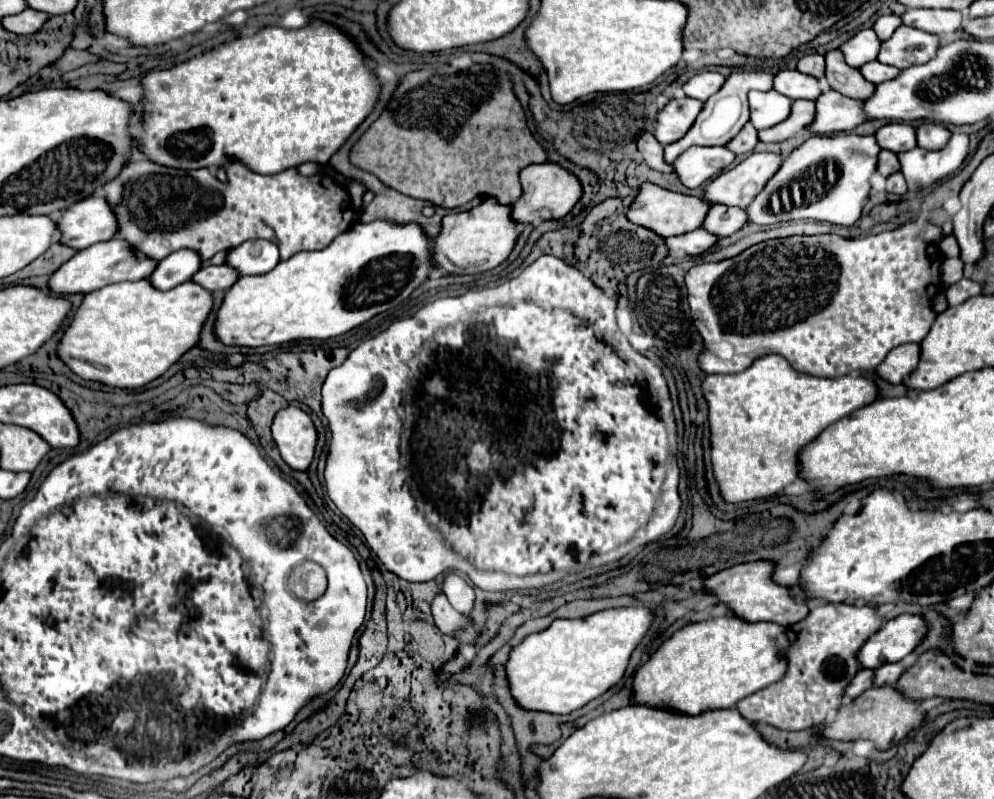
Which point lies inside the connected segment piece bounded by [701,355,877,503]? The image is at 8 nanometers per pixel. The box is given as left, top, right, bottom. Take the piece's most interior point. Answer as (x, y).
(759, 419)

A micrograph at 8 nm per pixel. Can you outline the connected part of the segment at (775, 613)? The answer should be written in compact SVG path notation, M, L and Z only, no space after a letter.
M755 561L755 563L743 563L735 565L731 569L725 569L721 573L715 573L703 581L703 589L717 597L719 605L725 605L735 617L743 617L743 621L771 621L783 627L789 627L809 613L805 603L795 603L791 597L791 591L787 587L775 585L771 581L773 563L771 561Z

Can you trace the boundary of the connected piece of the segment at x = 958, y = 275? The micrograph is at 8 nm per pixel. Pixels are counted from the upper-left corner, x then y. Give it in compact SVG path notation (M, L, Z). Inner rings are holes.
M945 258L941 267L941 279L945 285L952 285L963 277L964 263L960 258Z

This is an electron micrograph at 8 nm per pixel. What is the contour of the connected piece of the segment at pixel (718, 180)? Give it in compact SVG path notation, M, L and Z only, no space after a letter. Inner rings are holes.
M751 153L731 171L715 177L705 189L703 199L709 205L727 205L745 209L755 195L761 193L763 185L781 167L783 155L775 153Z

